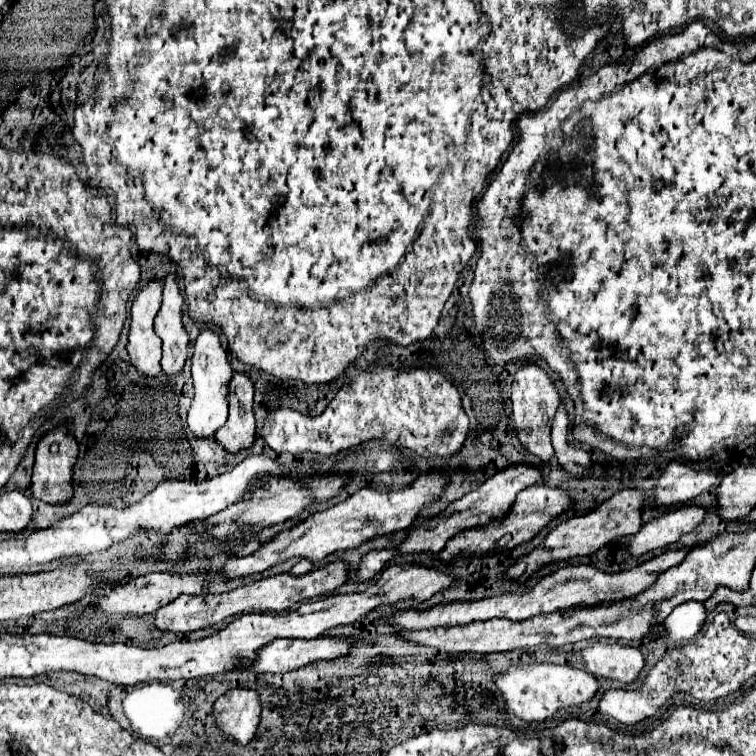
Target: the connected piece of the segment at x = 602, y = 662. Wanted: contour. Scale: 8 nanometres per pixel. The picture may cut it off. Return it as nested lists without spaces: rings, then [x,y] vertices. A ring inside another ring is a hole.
[[[593,643],[583,649],[585,669],[597,677],[633,683],[645,667],[645,659],[639,649],[623,647],[619,643]]]

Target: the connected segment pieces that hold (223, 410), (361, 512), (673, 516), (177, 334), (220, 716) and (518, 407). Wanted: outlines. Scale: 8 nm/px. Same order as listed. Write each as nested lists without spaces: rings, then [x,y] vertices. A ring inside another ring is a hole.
[[[203,331],[195,345],[193,345],[193,365],[191,365],[191,373],[193,373],[193,403],[189,407],[189,415],[187,415],[187,425],[189,429],[203,439],[209,439],[215,435],[217,429],[221,429],[227,421],[227,385],[233,377],[233,367],[227,361],[227,351],[221,347],[219,335],[213,331]]]
[[[421,473],[413,485],[399,489],[399,491],[379,491],[379,489],[365,487],[365,489],[353,493],[343,503],[337,503],[335,507],[331,507],[327,511],[313,513],[307,519],[293,525],[291,529],[283,529],[271,541],[263,543],[253,555],[229,559],[219,569],[219,573],[223,575],[223,579],[247,577],[253,573],[265,573],[265,571],[273,569],[275,565],[279,565],[287,559],[293,559],[293,557],[305,557],[305,559],[311,559],[313,563],[321,563],[327,555],[331,555],[335,551],[353,549],[373,537],[403,531],[403,529],[411,527],[417,513],[421,511],[421,507],[427,501],[433,501],[441,495],[441,491],[447,487],[447,483],[449,483],[449,479],[445,473]]]
[[[687,505],[687,507],[679,507],[675,511],[671,509],[663,515],[659,515],[657,519],[645,523],[639,529],[639,533],[631,537],[631,541],[627,545],[629,555],[639,557],[643,553],[669,547],[669,545],[677,543],[681,539],[681,535],[691,533],[703,519],[705,519],[703,507]]]
[[[167,275],[163,289],[163,303],[155,317],[155,333],[163,341],[161,367],[165,375],[181,373],[189,355],[187,353],[189,335],[181,323],[181,305],[183,305],[183,297],[179,293],[175,275]]]
[[[233,689],[221,695],[213,705],[213,719],[223,737],[239,745],[247,745],[255,739],[261,715],[261,703],[257,691]]]
[[[535,363],[523,365],[513,381],[513,419],[515,419],[515,431],[521,441],[521,445],[535,457],[539,457],[543,463],[549,463],[553,457],[553,447],[551,447],[551,421],[555,417],[555,411],[559,407],[559,395],[557,389],[551,381],[551,377]]]

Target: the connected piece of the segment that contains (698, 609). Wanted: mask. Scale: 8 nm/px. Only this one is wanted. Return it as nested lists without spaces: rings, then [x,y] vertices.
[[[687,601],[679,605],[663,623],[665,625],[665,635],[663,635],[665,643],[677,645],[681,641],[691,641],[705,625],[705,617],[707,617],[707,611],[703,603]]]

